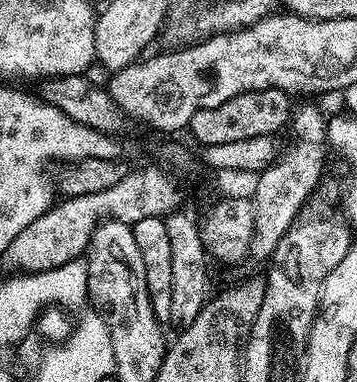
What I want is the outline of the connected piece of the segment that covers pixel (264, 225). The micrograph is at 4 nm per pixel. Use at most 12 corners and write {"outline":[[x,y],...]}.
{"outline":[[293,110],[290,146],[257,174],[249,260],[269,262],[315,196],[327,114]]}

